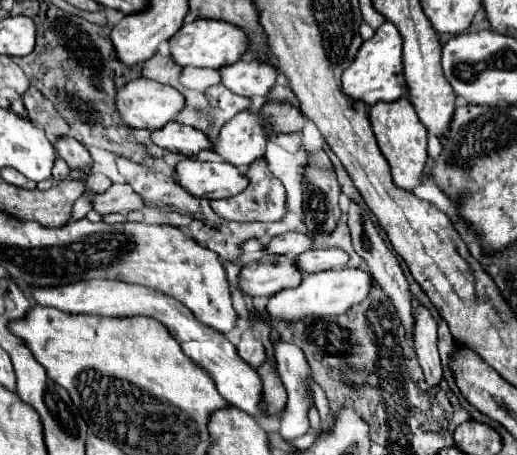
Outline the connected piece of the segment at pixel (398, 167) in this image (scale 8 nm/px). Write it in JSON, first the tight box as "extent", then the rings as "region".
{"extent":[369,98,429,190],"region":[[[401,98],[395,102],[375,104],[369,110],[369,120],[371,120],[373,132],[377,136],[377,144],[391,166],[393,182],[403,190],[413,190],[415,186],[423,184],[425,166],[429,160],[429,156],[427,156],[427,130],[419,122],[411,102],[407,98]]]}

